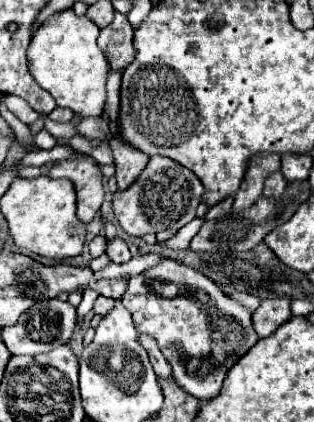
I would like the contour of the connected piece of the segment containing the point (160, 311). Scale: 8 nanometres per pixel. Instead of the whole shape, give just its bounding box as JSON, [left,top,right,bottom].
[121,260,259,400]

